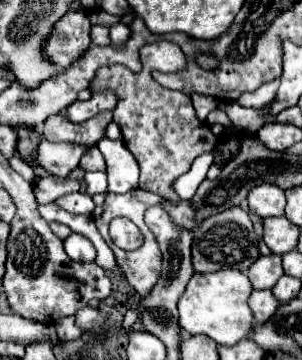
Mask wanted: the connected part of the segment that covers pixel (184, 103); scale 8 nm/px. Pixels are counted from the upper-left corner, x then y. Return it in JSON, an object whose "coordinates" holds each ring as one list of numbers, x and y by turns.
{"coordinates":[[121,65,103,67,97,71,97,77,93,79,89,89,99,91,107,87,113,89,119,97,117,109,113,111,113,121,121,129,125,147,133,153,141,167,139,187,159,193,171,201,179,201,179,197,171,189,171,183,179,175,187,173,199,155,211,151,217,143,217,137,213,137,209,127,195,117,189,95,163,89,157,81,153,81,149,71,131,73]]}

